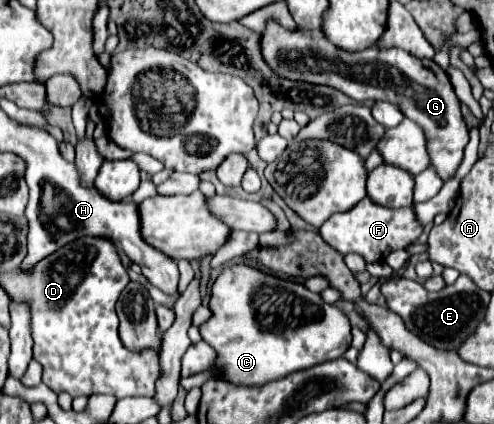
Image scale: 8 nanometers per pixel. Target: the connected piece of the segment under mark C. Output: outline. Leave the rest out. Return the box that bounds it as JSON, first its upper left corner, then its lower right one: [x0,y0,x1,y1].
[200,264,350,384]

